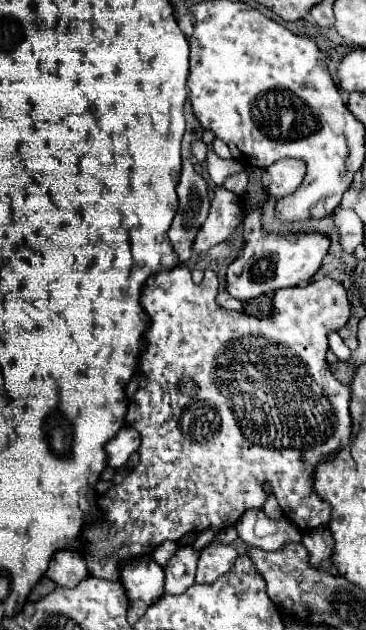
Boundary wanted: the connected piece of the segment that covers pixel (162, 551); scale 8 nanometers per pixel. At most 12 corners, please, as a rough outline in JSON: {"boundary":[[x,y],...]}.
{"boundary":[[163,541],[153,557],[165,567],[179,549],[179,541]]}

